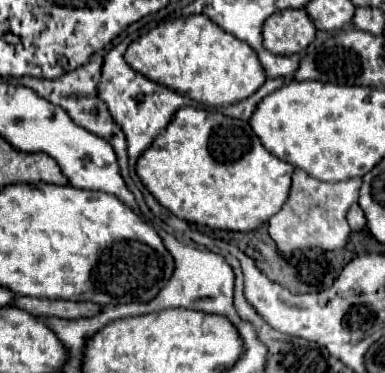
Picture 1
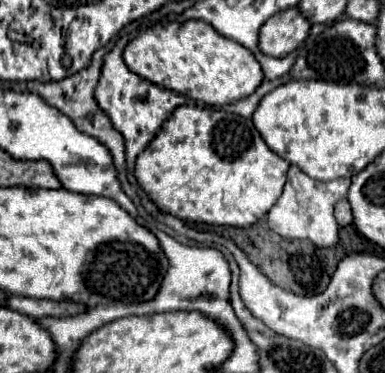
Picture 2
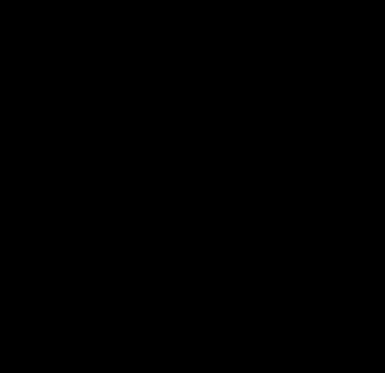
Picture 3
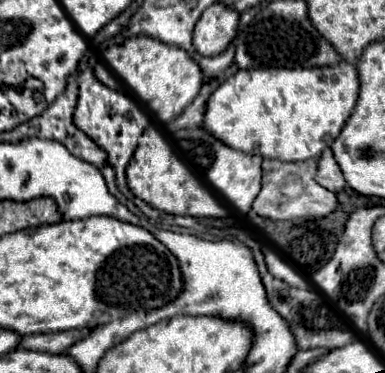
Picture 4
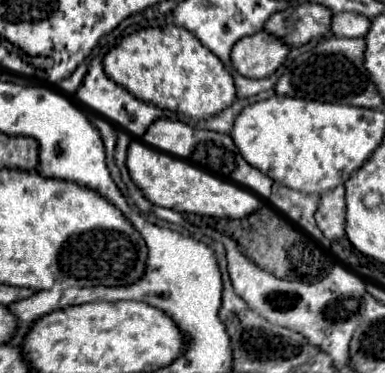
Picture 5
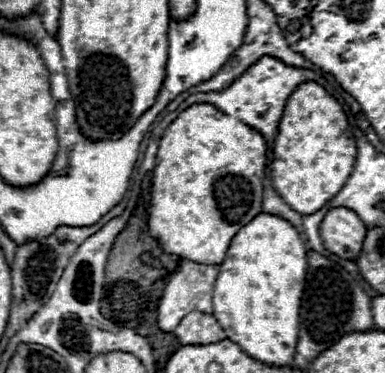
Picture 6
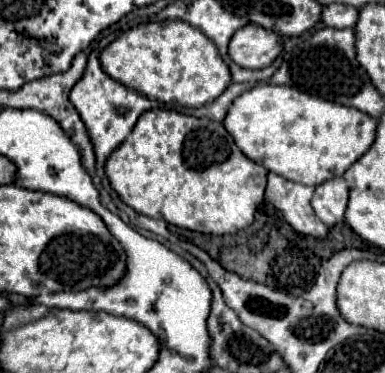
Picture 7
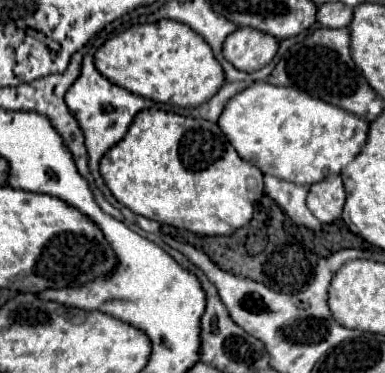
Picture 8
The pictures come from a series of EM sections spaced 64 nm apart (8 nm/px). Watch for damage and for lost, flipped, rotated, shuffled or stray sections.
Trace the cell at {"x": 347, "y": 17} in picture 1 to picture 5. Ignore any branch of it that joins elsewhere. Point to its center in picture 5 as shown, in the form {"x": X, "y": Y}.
{"x": 298, "y": 25}

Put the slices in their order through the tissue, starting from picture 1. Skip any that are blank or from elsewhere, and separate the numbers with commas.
1, 2, 4, 5, 6, 7, 8

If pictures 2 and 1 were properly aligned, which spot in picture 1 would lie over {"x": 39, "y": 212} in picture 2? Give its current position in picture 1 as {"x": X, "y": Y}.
{"x": 38, "y": 210}

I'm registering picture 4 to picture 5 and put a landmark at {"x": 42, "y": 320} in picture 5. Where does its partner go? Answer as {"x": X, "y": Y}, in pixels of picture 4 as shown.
{"x": 93, "y": 361}

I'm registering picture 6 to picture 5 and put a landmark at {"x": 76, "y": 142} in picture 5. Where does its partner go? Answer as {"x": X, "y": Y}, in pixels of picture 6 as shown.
{"x": 202, "y": 60}

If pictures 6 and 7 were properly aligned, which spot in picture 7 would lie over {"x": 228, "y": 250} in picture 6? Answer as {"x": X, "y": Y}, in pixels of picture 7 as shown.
{"x": 260, "y": 161}

